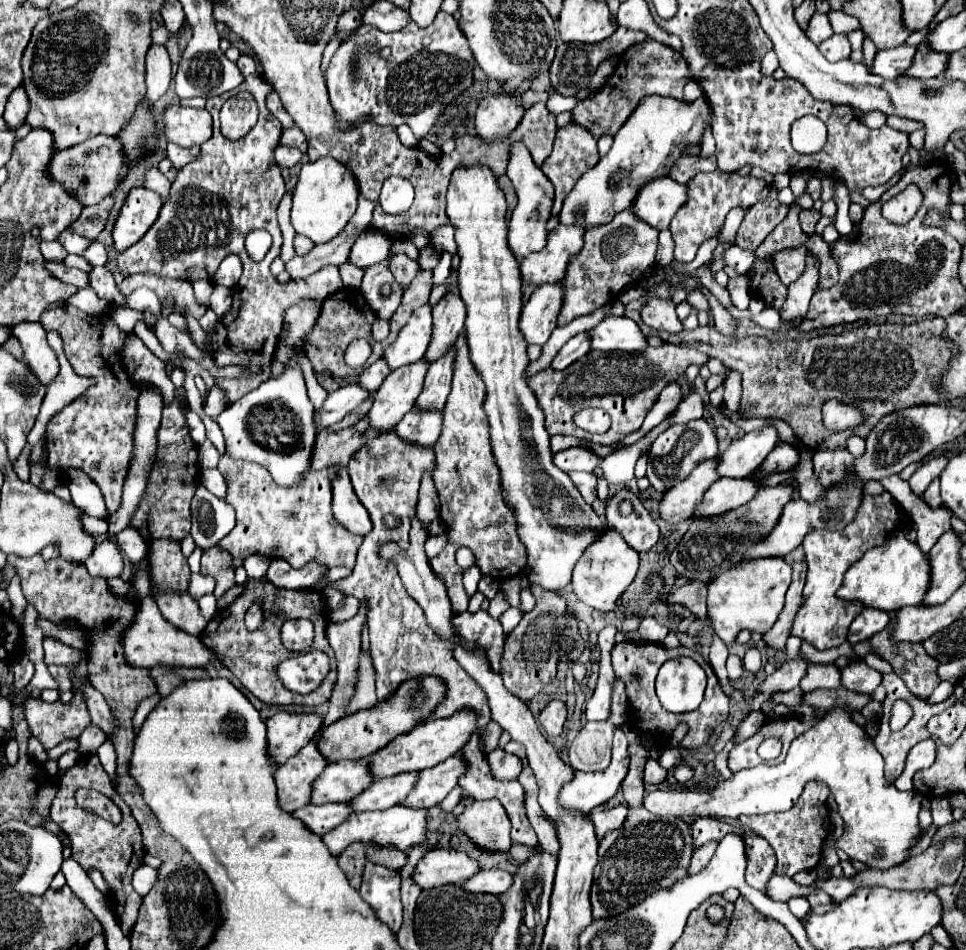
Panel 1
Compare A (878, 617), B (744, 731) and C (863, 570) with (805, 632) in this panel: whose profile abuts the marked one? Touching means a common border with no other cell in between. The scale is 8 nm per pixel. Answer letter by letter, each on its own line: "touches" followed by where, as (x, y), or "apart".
A: touches (851, 623)
B: apart
C: touches (854, 563)

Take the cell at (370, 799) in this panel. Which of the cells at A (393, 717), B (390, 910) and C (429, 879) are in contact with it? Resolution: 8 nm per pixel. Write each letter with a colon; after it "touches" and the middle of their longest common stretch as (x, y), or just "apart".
A: apart
B: apart
C: apart

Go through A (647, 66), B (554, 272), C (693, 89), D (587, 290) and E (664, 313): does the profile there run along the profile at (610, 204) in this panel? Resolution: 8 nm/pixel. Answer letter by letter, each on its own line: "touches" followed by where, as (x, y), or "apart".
A: touches (641, 102)
B: touches (572, 225)
C: touches (696, 99)
D: touches (609, 221)
E: apart

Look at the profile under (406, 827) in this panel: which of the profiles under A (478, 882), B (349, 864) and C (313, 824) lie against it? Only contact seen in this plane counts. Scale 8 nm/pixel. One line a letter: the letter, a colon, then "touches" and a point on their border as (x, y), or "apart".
A: apart
B: touches (349, 845)
C: touches (337, 825)

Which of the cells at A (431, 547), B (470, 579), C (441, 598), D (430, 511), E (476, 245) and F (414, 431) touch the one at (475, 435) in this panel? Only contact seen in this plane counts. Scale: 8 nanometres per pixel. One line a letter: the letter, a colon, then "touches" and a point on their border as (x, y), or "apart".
A: touches (441, 549)
B: touches (464, 585)
C: touches (444, 585)
D: touches (436, 493)
E: touches (492, 450)
F: touches (439, 431)

